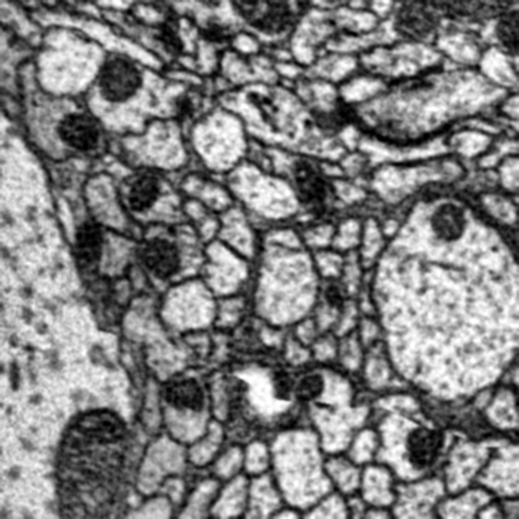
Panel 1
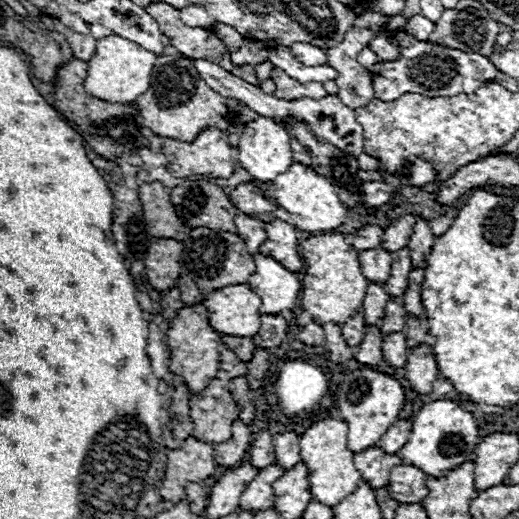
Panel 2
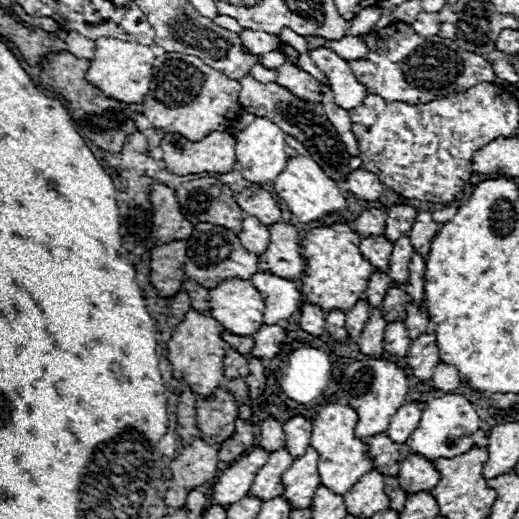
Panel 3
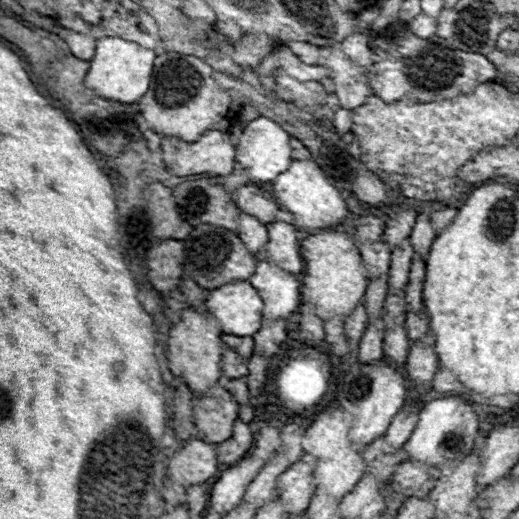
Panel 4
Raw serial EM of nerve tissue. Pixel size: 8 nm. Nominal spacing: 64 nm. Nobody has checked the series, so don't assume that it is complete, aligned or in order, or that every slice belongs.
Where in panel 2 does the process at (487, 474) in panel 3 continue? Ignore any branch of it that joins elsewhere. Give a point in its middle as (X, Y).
(495, 456)

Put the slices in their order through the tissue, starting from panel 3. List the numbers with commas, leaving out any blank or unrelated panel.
3, 4, 2, 1

